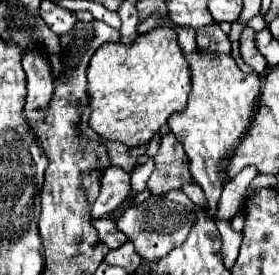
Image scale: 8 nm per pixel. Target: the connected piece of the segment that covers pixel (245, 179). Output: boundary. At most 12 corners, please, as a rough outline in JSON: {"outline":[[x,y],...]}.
{"outline":[[241,170],[223,186],[221,220],[231,220],[245,202],[257,170]]}

